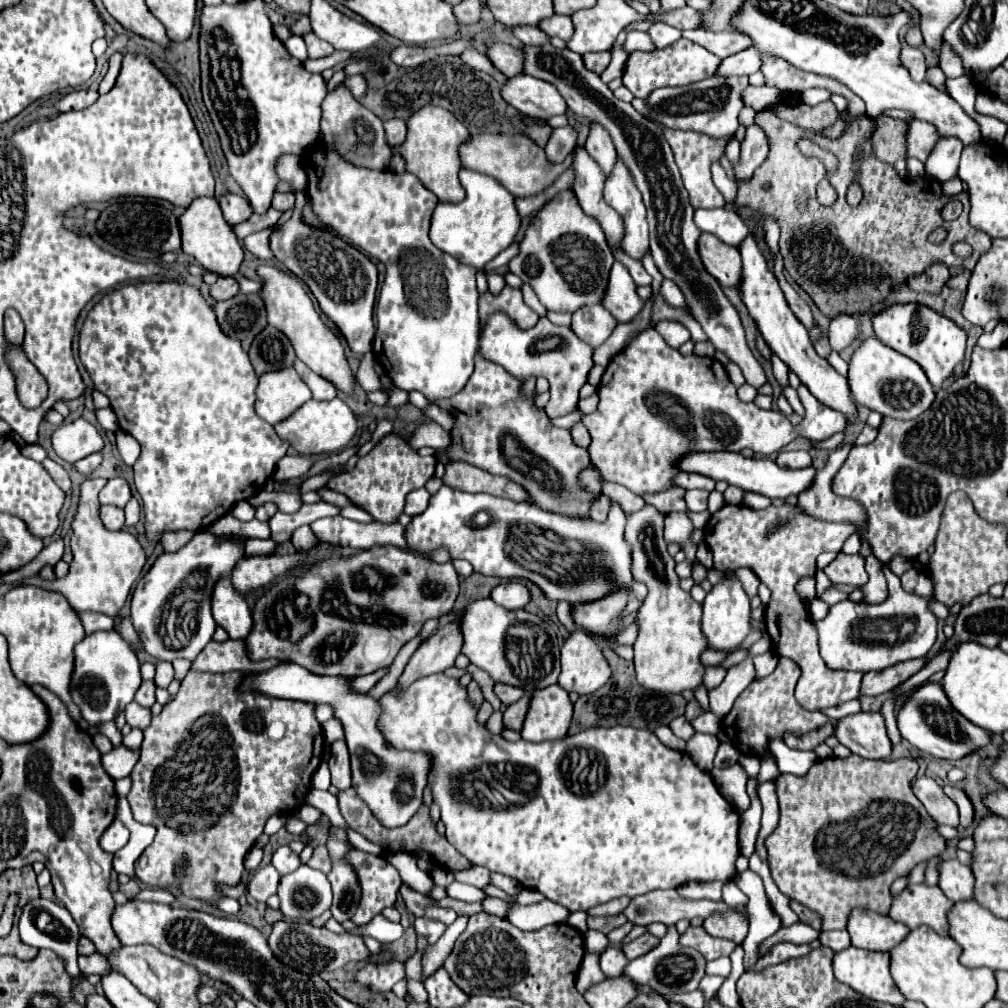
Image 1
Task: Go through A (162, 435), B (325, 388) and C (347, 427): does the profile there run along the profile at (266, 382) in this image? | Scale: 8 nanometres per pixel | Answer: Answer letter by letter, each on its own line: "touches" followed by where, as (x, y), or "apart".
A: touches (254, 405)
B: touches (303, 381)
C: touches (293, 412)

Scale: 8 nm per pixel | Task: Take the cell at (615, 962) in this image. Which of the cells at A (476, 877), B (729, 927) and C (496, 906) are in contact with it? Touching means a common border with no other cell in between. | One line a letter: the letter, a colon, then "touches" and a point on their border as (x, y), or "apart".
A: apart
B: apart
C: apart

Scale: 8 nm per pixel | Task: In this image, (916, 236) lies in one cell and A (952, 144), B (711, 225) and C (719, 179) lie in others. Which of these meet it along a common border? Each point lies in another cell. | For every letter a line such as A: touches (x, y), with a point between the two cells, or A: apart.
A: touches (933, 178)
B: touches (741, 219)
C: touches (735, 194)

